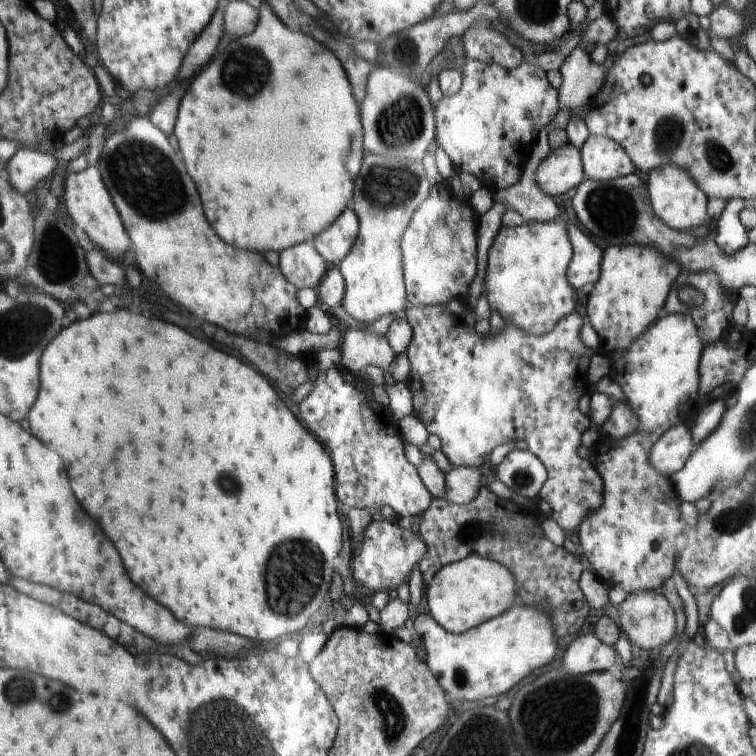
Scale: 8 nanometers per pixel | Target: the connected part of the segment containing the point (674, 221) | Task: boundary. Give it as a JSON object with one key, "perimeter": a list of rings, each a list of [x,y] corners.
{"perimeter":[[[670,162],[658,170],[650,172],[647,188],[648,197],[654,214],[664,222],[666,226],[678,230],[678,232],[690,231],[692,228],[698,228],[700,224],[709,219],[708,217],[708,196],[704,194],[704,190],[700,190],[696,186],[696,180],[690,178],[690,174],[686,170],[680,170],[678,166],[672,166]]]}

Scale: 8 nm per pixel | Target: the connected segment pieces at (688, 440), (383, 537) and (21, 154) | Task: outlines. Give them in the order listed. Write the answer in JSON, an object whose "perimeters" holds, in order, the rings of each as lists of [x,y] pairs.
{"perimeters":[[[[676,426],[650,448],[648,460],[658,474],[670,478],[686,465],[695,450],[688,426]]],[[[397,520],[370,522],[364,528],[362,544],[355,550],[351,564],[353,581],[359,587],[366,587],[372,592],[387,592],[398,589],[410,579],[410,574],[426,554],[426,542],[411,529],[400,528]]],[[[22,148],[10,158],[5,175],[12,188],[20,194],[27,194],[36,188],[39,181],[55,173],[58,162],[59,159],[52,154]]]]}

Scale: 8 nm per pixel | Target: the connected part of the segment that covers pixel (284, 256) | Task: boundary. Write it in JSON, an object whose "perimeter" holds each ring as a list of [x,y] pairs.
{"perimeter":[[[312,242],[301,243],[282,250],[278,267],[288,282],[298,289],[314,288],[320,284],[330,267]]]}

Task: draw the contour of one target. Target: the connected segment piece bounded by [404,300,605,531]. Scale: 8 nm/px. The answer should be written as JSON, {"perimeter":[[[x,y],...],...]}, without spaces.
{"perimeter":[[[450,300],[448,306],[418,306],[409,305],[405,311],[405,316],[408,318],[408,324],[414,330],[414,338],[410,342],[410,346],[405,351],[410,362],[410,375],[406,380],[406,384],[413,398],[413,415],[424,424],[429,435],[438,436],[442,443],[441,452],[446,456],[446,459],[452,467],[456,468],[479,468],[484,460],[491,456],[493,450],[508,442],[524,441],[528,444],[529,452],[538,458],[544,464],[546,473],[548,474],[544,486],[540,490],[536,499],[536,505],[542,510],[542,514],[547,519],[552,519],[562,530],[574,531],[580,522],[584,520],[586,514],[594,512],[602,502],[604,502],[604,485],[603,479],[597,472],[597,469],[588,459],[580,458],[578,448],[582,446],[581,436],[592,426],[589,418],[578,410],[578,399],[582,398],[587,392],[589,383],[589,366],[590,358],[594,354],[592,348],[584,345],[580,338],[580,330],[584,325],[584,318],[578,312],[572,312],[568,316],[564,316],[559,320],[553,330],[541,336],[534,334],[524,334],[520,328],[516,328],[514,324],[506,323],[500,336],[486,336],[480,338],[478,334],[472,334],[474,330],[474,320],[472,320],[472,310],[466,309],[466,303],[463,300]]]}

